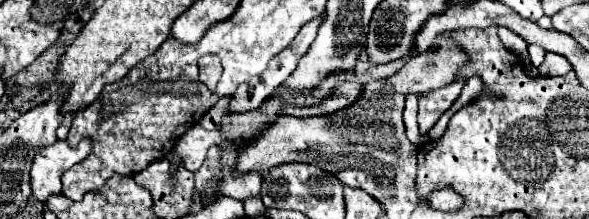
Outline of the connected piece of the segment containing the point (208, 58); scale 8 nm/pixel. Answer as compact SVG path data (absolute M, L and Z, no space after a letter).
M205 55L199 59L198 66L199 80L214 90L223 71L220 59L216 55Z

